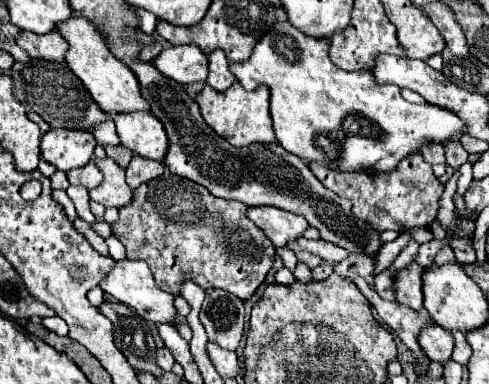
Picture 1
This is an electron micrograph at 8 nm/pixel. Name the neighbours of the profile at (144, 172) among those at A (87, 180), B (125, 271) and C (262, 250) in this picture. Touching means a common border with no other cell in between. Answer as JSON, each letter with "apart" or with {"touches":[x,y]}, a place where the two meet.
{"A":"apart","B":"apart","C":{"touches":[150,180]}}

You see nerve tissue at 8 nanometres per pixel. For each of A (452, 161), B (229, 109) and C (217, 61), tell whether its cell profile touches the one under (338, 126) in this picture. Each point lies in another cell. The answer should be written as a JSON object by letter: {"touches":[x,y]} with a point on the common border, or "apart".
{"A":{"touches":[449,137]},"B":{"touches":[268,101]},"C":{"touches":[231,71]}}

